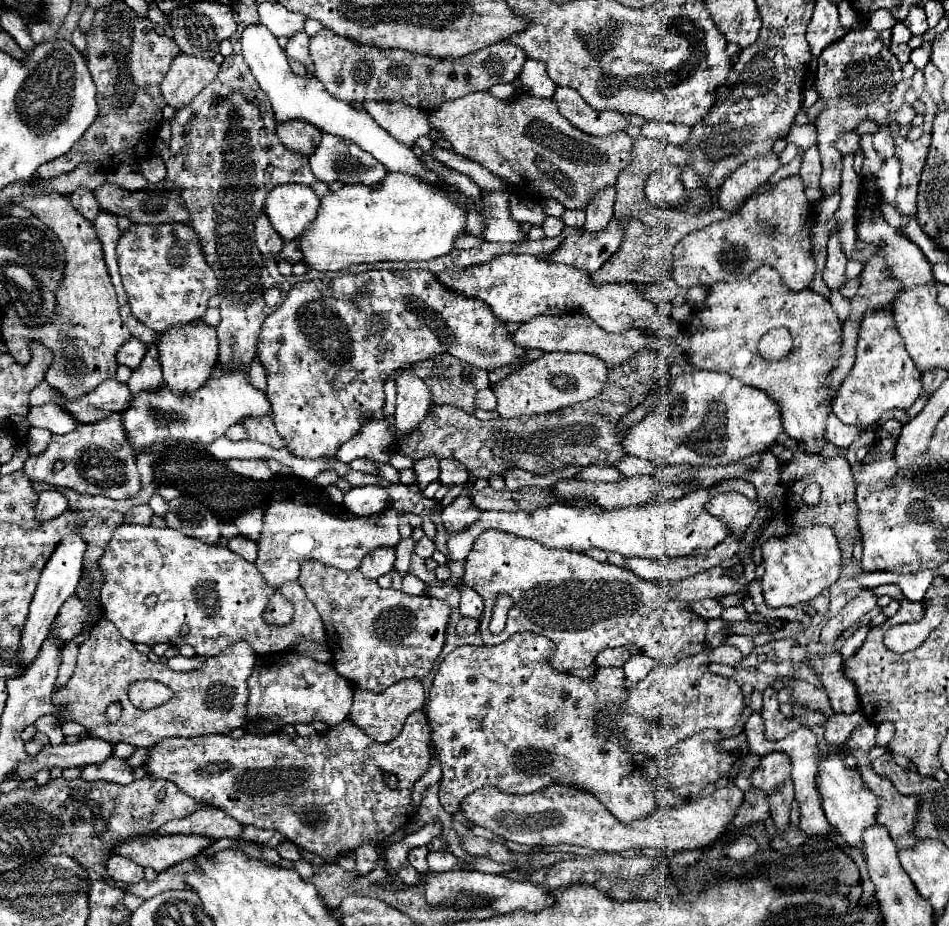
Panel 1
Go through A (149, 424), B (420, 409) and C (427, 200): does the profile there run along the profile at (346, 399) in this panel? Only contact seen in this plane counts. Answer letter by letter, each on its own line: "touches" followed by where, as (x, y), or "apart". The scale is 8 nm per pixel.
A: touches (270, 403)
B: touches (400, 369)
C: touches (337, 272)

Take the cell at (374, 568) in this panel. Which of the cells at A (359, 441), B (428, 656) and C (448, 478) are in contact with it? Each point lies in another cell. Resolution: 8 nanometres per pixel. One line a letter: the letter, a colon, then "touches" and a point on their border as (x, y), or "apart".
A: apart
B: touches (365, 576)
C: apart

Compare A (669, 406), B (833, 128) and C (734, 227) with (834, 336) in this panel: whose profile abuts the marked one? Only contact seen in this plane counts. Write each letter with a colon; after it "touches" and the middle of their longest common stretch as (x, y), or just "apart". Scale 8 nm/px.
A: touches (743, 383)
B: apart
C: touches (758, 268)

